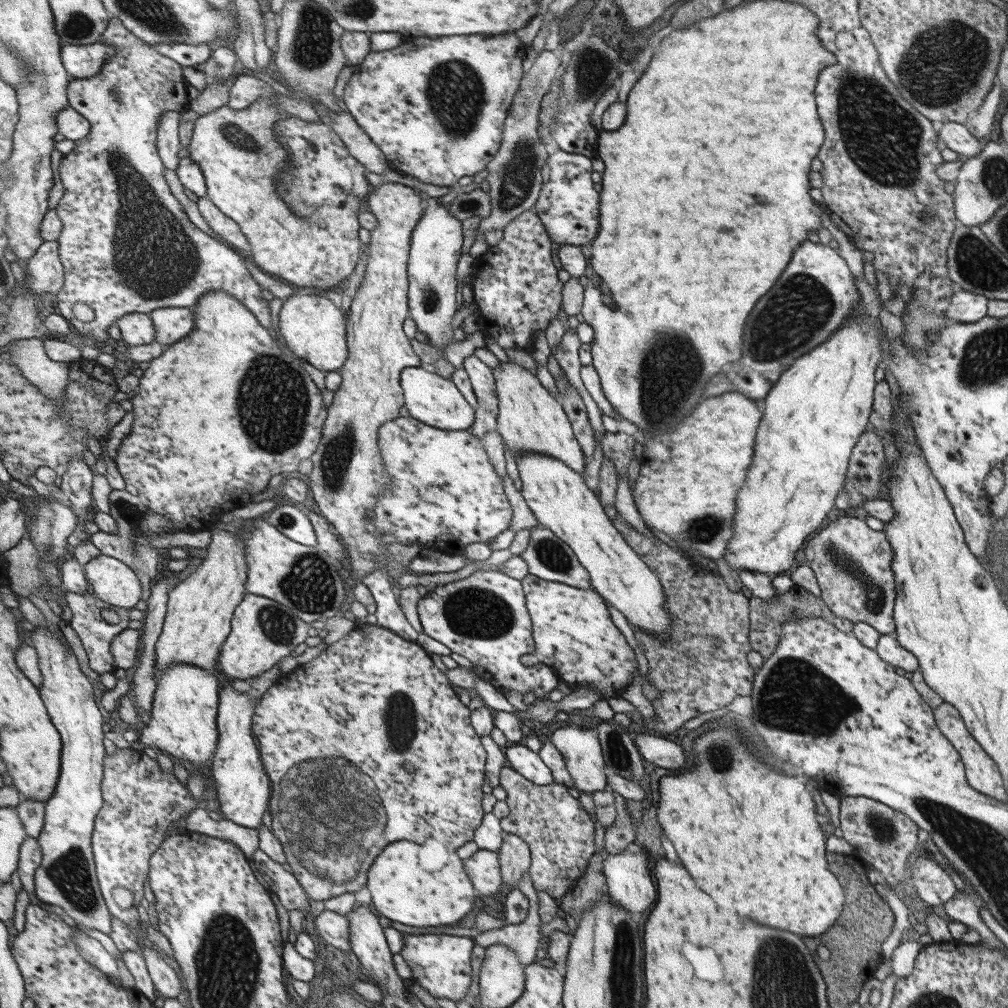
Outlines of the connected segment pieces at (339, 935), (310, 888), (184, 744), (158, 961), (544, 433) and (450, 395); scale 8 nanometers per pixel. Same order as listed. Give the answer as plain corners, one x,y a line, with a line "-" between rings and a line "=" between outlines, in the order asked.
325,910
315,920
319,934
330,944
349,952
353,950
351,941
351,918
333,910
=
377,625
358,626
354,632
338,643
332,645
316,660
294,671
282,675
261,699
255,717
255,734
259,738
264,766
274,782
271,800
271,826
276,836
283,842
289,864
298,875
310,898
316,902
328,902
368,886
368,872
374,864
374,858
396,840
424,842
426,838
436,838
448,848
456,851
475,838
476,830
483,824
485,812
482,799
484,784
484,764
486,752
481,743
481,735
474,732
470,724
470,710
458,700
456,692
448,684
448,678
432,664
430,656
422,646
404,640
402,636
=
176,663
176,665
172,665
172,667
167,668
167,670
160,671
160,677
158,678
158,689
156,690
156,699
155,699
155,707
153,708
152,718
148,726
142,727
140,736
142,742
144,744
155,748
157,751
166,751
170,755
178,759
184,759
186,762
191,761
192,763
196,763
199,766
199,769
208,769
210,767
210,763
213,766
214,757
216,757
216,753
218,753
221,730
219,727
219,712
221,705
221,693
222,690
222,680
214,671
208,670
207,668
202,668
196,665
190,665
190,663
=
152,946
144,947
143,952
147,958
151,975
155,980
161,998
178,998
182,994
182,980
180,980
178,972
168,964
168,960
164,958
164,954
160,954
158,950
154,950
=
512,361
502,362
493,370
496,394
499,400
496,432
503,438
504,444
511,450
512,456
520,453
540,453
550,455
565,462
572,470
584,472
584,456
580,442
576,442
571,420
563,403
558,402
550,392
540,384
532,371
=
422,366
407,367
403,369
402,383
411,418
444,430
468,430
472,426
474,409
450,379
446,380
443,375
428,371

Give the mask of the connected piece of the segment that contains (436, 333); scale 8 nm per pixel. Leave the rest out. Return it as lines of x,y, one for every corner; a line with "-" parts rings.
436,198
425,202
424,217
420,226
415,226
411,236
411,249
406,272
408,274
408,298
410,298
410,316
417,324
417,330
425,334
429,344
444,348
454,342
452,314
456,314
456,270
462,248
462,224
446,206
440,206

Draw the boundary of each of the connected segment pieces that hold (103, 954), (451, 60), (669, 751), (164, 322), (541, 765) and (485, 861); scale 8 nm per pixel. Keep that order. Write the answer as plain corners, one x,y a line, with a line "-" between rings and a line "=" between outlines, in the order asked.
76,925
75,929
77,930
79,949
83,952
83,955
106,974
113,975
118,979
122,978
118,959
104,946
104,943
84,933
=
514,32
498,36
414,38
394,50
370,51
355,68
342,104
380,148
389,167
433,186
458,186
462,176
474,177
492,163
500,149
504,121
522,78
526,48
=
640,733
634,735
633,739
643,759
655,766
674,770
674,768
680,768
686,764
686,756
684,756
682,746
674,744
664,737
=
164,307
151,313
157,328
157,342
168,348
198,328
198,318
194,307
=
516,744
506,750
506,760
509,767
519,771
524,778
533,783
551,785
554,782
554,772
543,762
536,751
529,750
524,744
=
478,849
470,858
464,860
467,874
471,877
476,890
483,896
496,896
502,886
498,853
496,851

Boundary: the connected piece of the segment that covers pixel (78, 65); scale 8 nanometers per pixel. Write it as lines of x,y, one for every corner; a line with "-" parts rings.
113,44
63,45
63,61
74,79
92,78
101,73
107,60
116,54

